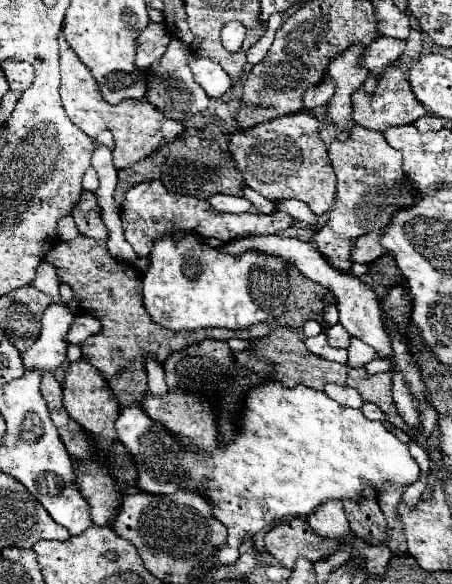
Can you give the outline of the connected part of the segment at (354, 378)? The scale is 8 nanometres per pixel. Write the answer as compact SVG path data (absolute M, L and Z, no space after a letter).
M349 367L349 375L347 377L349 377L347 385L357 389L361 393L363 401L375 403L385 413L385 419L391 425L395 425L397 429L405 431L409 437L417 435L417 431L403 421L403 417L399 415L399 411L395 407L395 401L391 399L391 371L369 375L365 367L359 367L359 369Z

